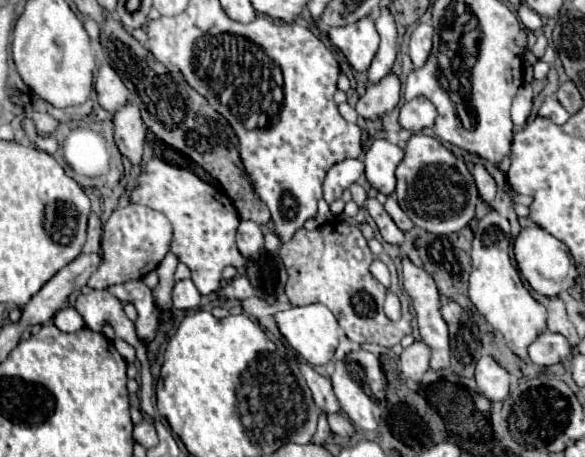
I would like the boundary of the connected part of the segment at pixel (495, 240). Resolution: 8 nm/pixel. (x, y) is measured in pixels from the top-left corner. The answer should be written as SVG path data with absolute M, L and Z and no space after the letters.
M489 211L483 219L479 219L473 237L473 271L469 277L469 299L493 329L501 331L503 337L509 339L515 347L527 349L533 343L533 339L545 329L545 307L541 307L523 287L517 269L511 265L509 247L509 221L497 211Z

